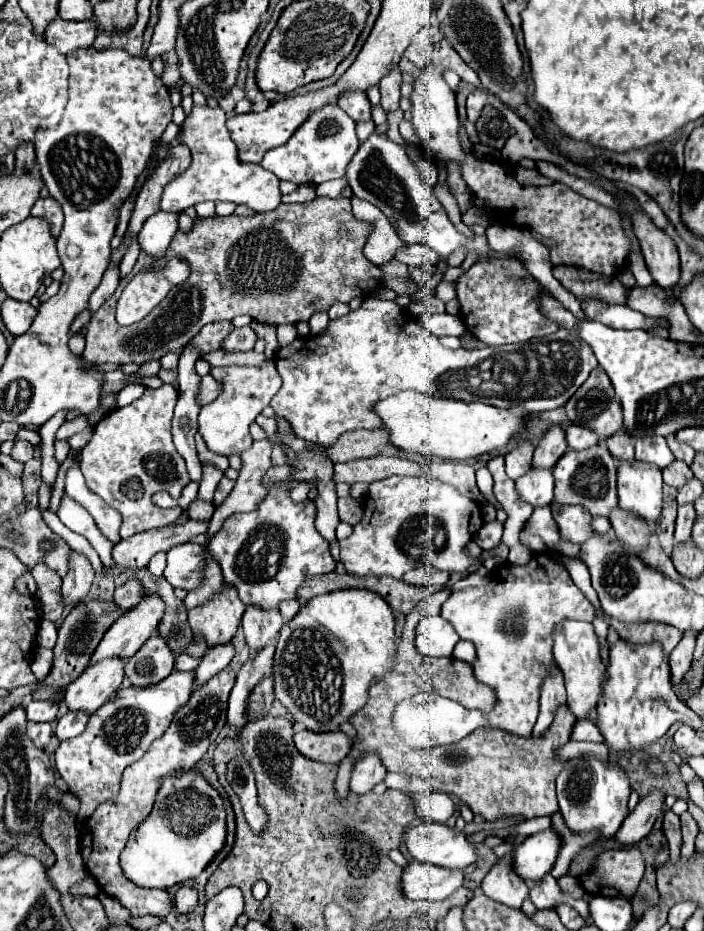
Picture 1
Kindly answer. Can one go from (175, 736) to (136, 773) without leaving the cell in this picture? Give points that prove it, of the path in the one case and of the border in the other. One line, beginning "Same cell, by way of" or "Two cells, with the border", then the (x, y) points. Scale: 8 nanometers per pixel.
Same cell, by way of (161, 751)

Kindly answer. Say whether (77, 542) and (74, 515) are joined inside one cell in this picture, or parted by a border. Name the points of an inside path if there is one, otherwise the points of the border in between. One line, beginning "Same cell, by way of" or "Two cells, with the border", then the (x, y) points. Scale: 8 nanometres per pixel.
Two cells, with the border (56, 513), (59, 516), (59, 520), (69, 530), (79, 533), (89, 540), (89, 544), (97, 551), (104, 566)

